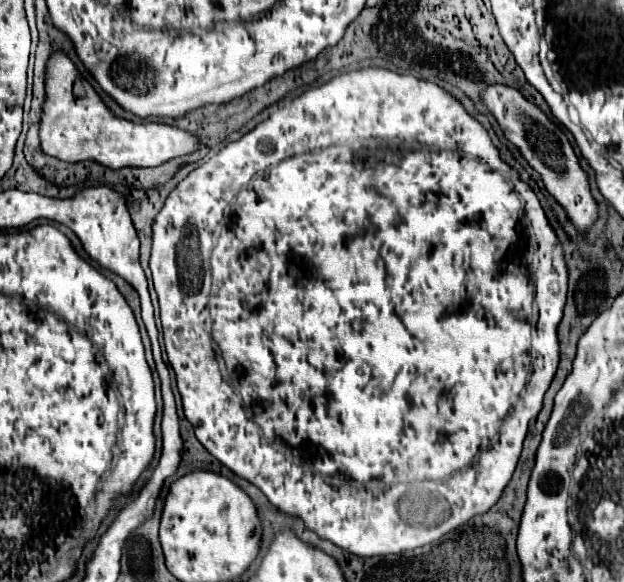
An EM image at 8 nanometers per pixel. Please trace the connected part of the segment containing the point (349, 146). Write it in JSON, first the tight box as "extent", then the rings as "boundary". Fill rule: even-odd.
{"extent":[150,68,568,556],"boundary":[[[362,68],[334,76],[330,82],[306,90],[284,108],[272,112],[254,130],[236,142],[228,142],[202,166],[194,168],[168,194],[162,210],[156,214],[152,240],[150,270],[160,300],[164,344],[176,372],[184,414],[200,444],[236,476],[258,486],[278,510],[302,518],[308,530],[350,554],[384,556],[432,544],[496,504],[518,464],[528,422],[538,416],[560,362],[556,330],[564,316],[568,270],[564,248],[538,196],[500,158],[488,130],[466,112],[452,92],[434,82],[396,74],[388,68]],[[536,280],[540,280],[540,312],[536,324],[538,340],[532,342]],[[416,506],[418,516],[408,516],[410,508]]]}

